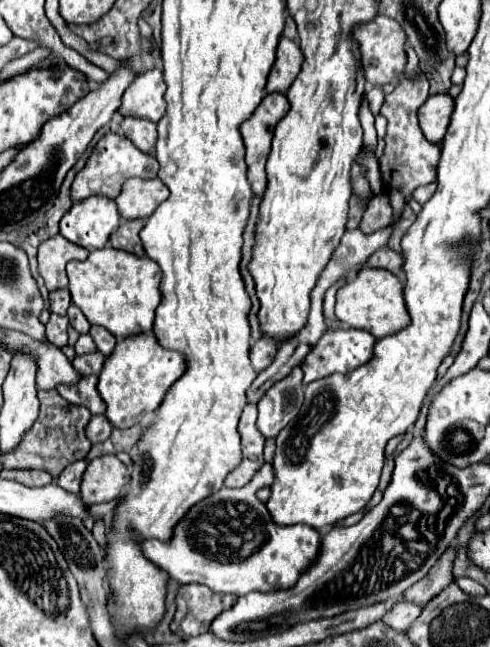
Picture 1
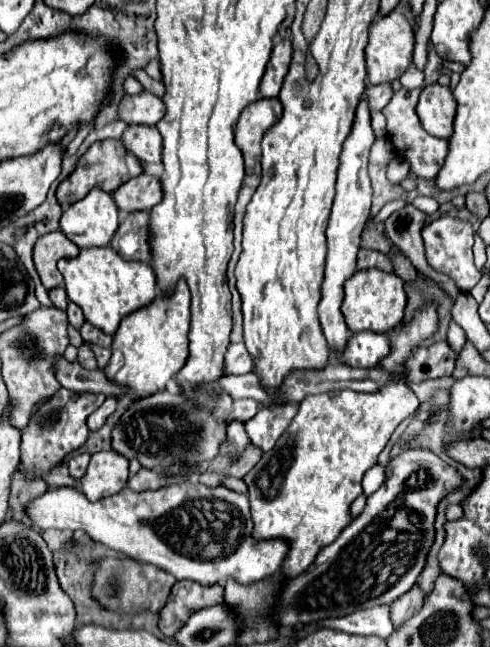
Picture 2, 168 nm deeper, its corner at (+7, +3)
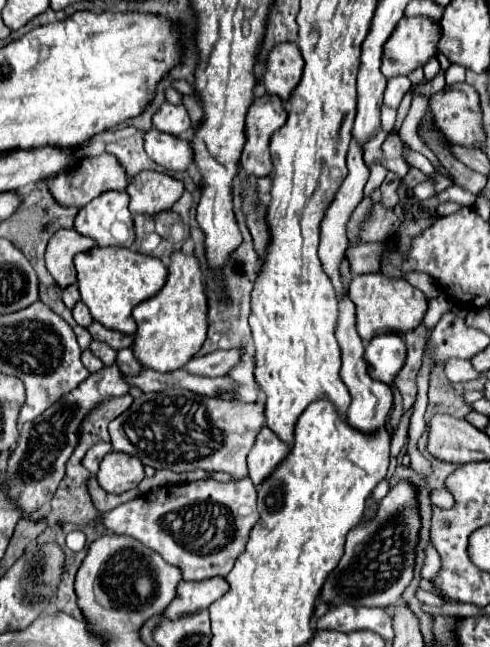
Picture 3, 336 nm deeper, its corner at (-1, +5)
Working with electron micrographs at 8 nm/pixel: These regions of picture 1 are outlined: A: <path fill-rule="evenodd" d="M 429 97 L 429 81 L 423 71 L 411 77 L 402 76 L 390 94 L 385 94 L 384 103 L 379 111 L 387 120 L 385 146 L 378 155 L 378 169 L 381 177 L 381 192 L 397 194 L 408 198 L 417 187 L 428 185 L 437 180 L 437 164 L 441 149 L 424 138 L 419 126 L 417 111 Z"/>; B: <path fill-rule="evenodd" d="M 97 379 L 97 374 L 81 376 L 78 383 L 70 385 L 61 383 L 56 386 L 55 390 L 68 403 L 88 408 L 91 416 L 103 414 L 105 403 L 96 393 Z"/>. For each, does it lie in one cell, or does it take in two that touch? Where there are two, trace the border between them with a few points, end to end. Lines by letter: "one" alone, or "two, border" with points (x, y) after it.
A: one
B: one

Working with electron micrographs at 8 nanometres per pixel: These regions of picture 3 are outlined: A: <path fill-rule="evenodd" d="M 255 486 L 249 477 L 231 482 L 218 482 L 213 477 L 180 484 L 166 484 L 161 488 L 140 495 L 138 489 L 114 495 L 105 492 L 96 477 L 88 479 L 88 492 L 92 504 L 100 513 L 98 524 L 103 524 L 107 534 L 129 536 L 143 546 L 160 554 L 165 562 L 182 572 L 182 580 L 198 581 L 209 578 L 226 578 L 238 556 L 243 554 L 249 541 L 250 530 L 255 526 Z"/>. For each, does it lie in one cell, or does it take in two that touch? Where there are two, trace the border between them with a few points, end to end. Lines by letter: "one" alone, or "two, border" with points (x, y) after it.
A: two, border (139, 495), (119, 504), (100, 513)

